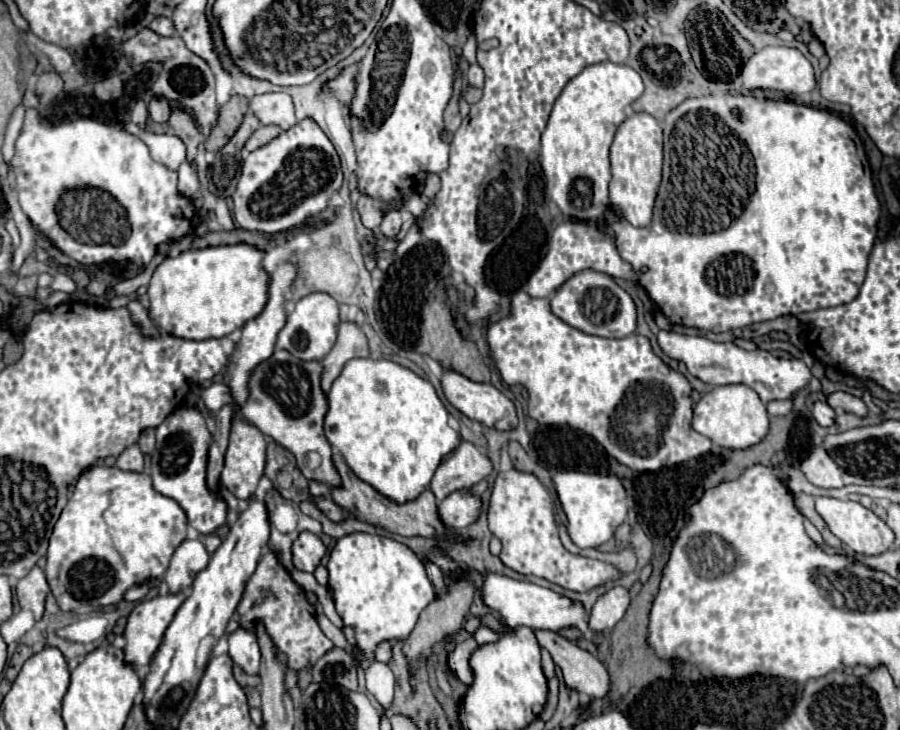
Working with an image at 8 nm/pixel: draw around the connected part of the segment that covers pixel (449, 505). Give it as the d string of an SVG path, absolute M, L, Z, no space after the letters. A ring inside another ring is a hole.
M466 489L456 491L448 495L440 505L438 505L438 515L440 521L448 531L464 529L470 523L474 523L480 515L480 497L470 495Z

